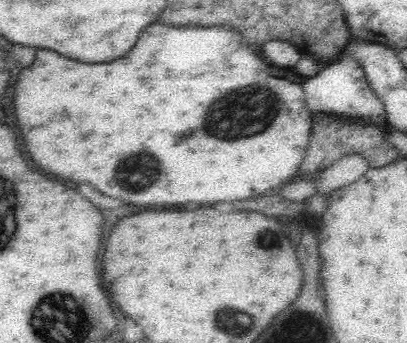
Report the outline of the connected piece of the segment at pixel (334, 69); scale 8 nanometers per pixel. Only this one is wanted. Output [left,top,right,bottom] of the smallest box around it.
[302,58,387,124]

